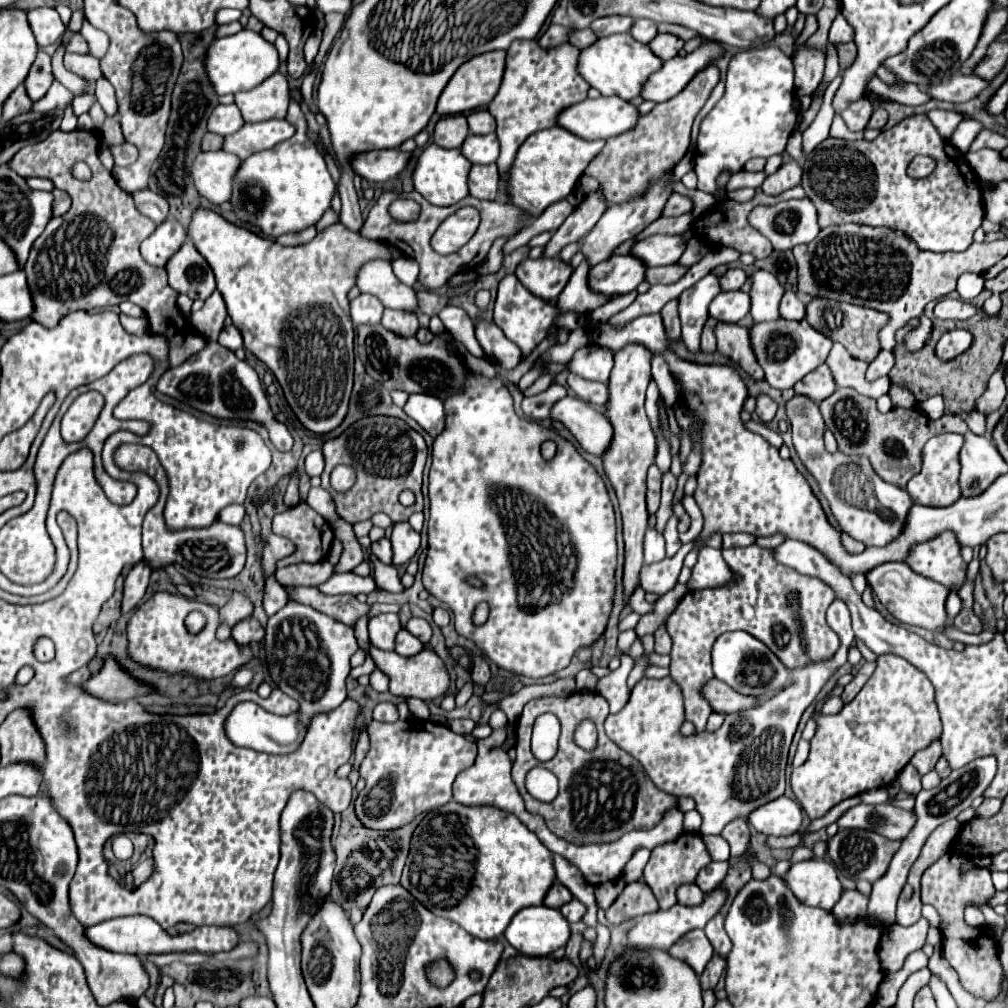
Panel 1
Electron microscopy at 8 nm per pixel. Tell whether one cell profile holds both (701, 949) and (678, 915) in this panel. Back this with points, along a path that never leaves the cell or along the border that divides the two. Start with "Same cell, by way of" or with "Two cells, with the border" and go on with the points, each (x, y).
Two cells, with the border (668, 951), (687, 932), (704, 929)

